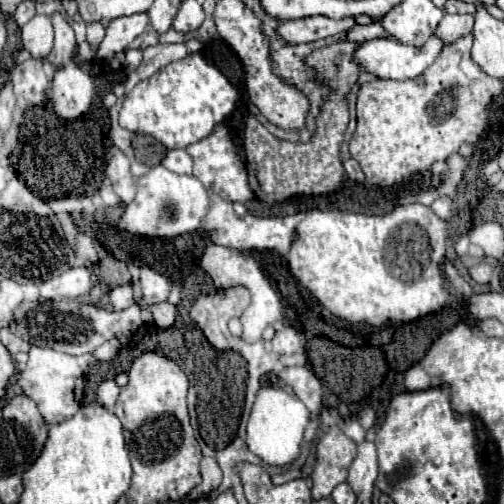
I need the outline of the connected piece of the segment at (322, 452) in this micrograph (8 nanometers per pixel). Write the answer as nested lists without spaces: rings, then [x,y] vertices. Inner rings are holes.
[[[337,426],[329,428],[319,444],[315,454],[315,468],[311,474],[313,498],[331,496],[333,488],[347,480],[347,468],[351,466],[357,452],[357,444],[345,436]]]

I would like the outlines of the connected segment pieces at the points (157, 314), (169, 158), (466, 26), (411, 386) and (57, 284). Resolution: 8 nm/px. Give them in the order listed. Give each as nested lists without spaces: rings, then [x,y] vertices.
[[[159,302],[159,304],[151,304],[149,306],[151,314],[153,314],[153,320],[157,326],[161,328],[169,328],[175,320],[175,306],[169,304],[169,302]]]
[[[169,150],[161,164],[167,170],[177,172],[177,174],[187,174],[187,176],[193,174],[193,160],[185,150]]]
[[[445,14],[435,34],[441,36],[441,40],[445,42],[453,42],[457,40],[457,36],[469,34],[473,28],[473,22],[475,22],[473,14]]]
[[[415,364],[405,374],[405,386],[407,386],[407,390],[425,390],[431,386],[431,378],[419,364]]]
[[[77,266],[77,268],[71,268],[69,272],[63,272],[57,278],[47,280],[41,286],[41,296],[47,300],[59,300],[61,296],[77,298],[77,296],[87,294],[91,290],[91,286],[93,286],[93,282],[91,282],[89,270],[83,266]]]

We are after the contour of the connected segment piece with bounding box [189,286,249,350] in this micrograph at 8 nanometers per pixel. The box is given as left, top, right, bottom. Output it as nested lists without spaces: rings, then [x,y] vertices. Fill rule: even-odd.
[[[231,286],[225,290],[219,290],[215,294],[201,294],[197,296],[197,300],[191,306],[191,318],[197,322],[197,326],[203,330],[205,338],[209,340],[209,344],[217,350],[229,350],[229,342],[231,342],[231,334],[229,334],[229,320],[241,316],[241,312],[249,306],[249,290],[245,286]]]

